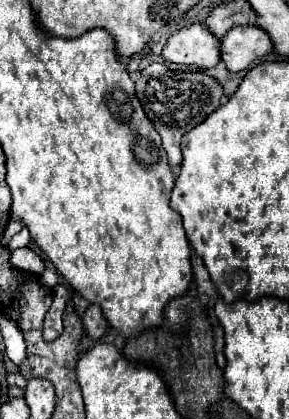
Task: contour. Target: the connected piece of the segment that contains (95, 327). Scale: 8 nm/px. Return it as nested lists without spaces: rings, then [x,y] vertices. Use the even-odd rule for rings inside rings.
[[[90,305],[90,307],[86,309],[82,321],[84,321],[84,327],[86,327],[86,335],[88,335],[90,339],[94,339],[94,341],[100,339],[100,337],[110,329],[108,321],[106,321],[104,315],[102,315],[100,305]]]

